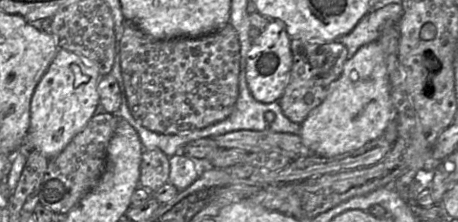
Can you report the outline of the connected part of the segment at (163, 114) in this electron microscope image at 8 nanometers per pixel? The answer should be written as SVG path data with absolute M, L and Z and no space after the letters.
M124 18L120 44L128 108L146 129L164 135L203 129L234 111L239 94L240 42L229 23L198 38L157 40Z

